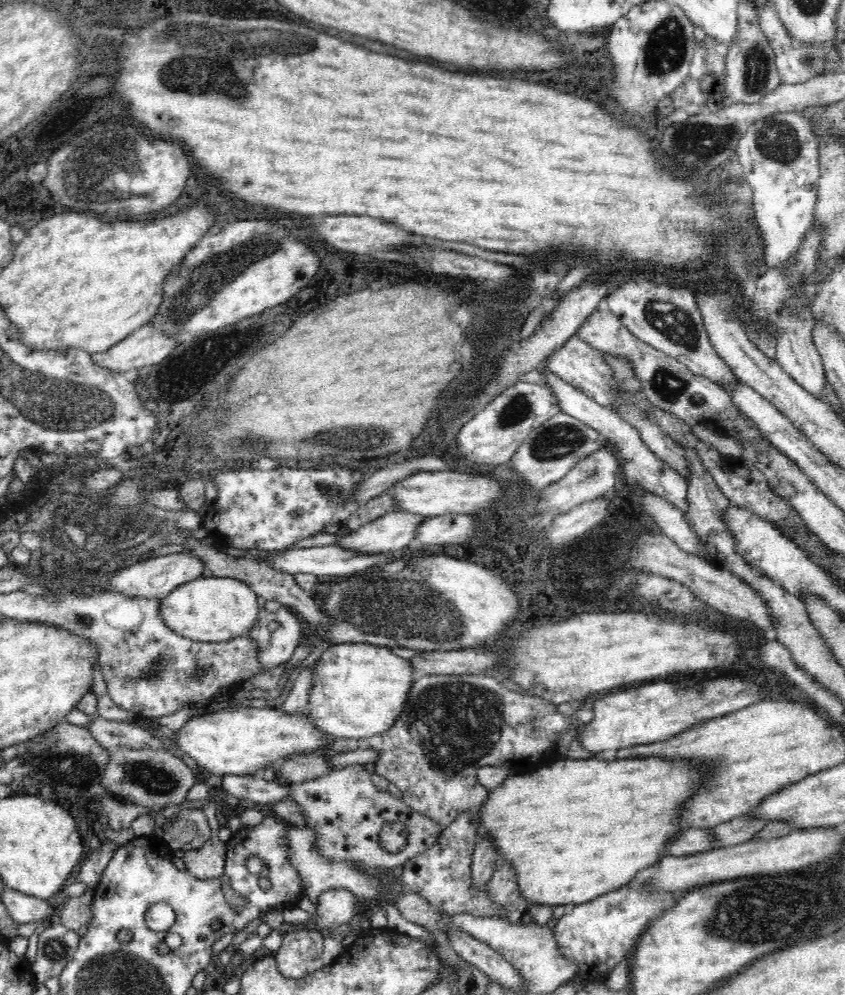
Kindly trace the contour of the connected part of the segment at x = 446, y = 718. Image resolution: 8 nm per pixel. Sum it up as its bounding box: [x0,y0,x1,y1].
[328,675,616,828]

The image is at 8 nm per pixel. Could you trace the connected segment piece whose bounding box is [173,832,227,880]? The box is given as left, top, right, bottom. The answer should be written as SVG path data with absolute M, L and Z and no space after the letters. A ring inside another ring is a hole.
M216 832L197 849L176 849L173 856L182 858L186 870L200 880L219 877L224 872L227 843L220 842Z

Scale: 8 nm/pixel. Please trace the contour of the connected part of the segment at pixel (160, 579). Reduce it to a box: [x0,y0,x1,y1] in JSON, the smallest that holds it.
[99,553,205,600]

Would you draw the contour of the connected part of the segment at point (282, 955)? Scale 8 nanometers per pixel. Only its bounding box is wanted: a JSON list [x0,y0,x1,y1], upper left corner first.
[275,930,324,978]

